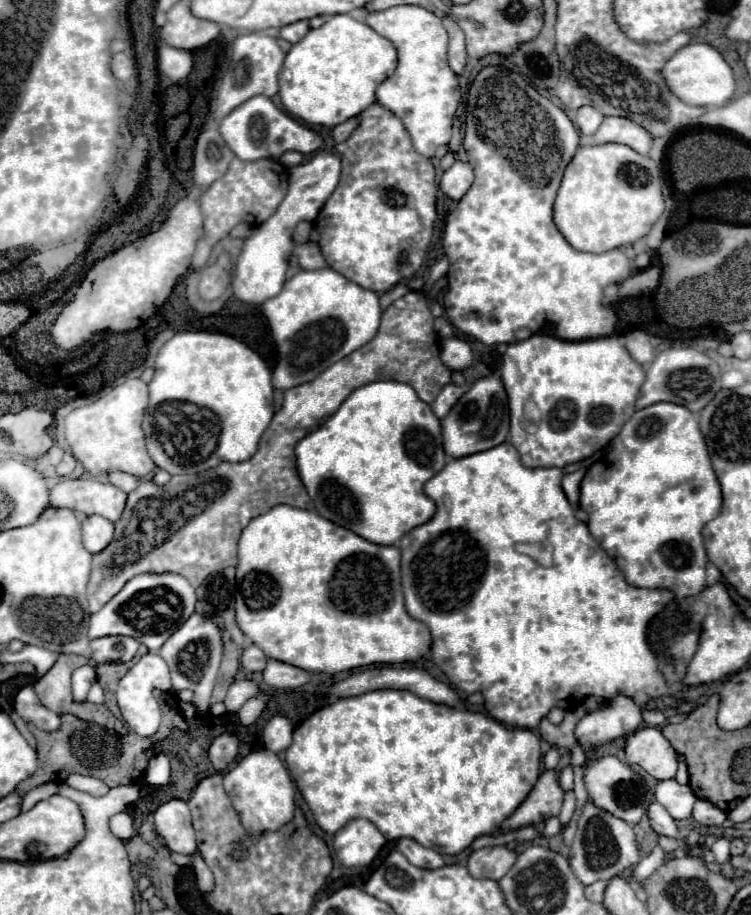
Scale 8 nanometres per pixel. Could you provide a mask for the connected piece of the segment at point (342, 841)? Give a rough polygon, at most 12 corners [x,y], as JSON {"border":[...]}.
{"border":[[365,818],[333,836],[343,866],[369,866],[385,836]]}

